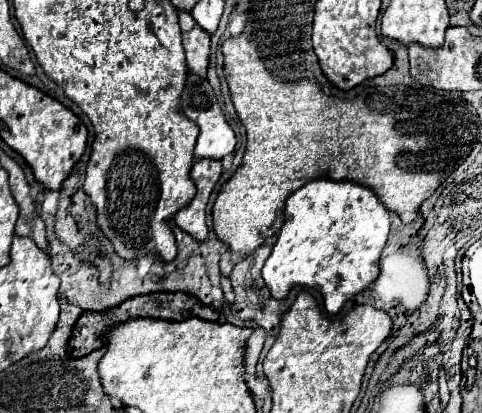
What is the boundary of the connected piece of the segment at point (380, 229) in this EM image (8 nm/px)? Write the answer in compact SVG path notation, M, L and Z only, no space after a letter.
M313 179L297 189L285 205L285 223L279 231L273 253L265 261L263 279L275 299L285 299L295 285L317 289L329 313L337 313L353 295L363 291L379 275L379 257L389 235L389 211L379 203L377 195L353 181Z

